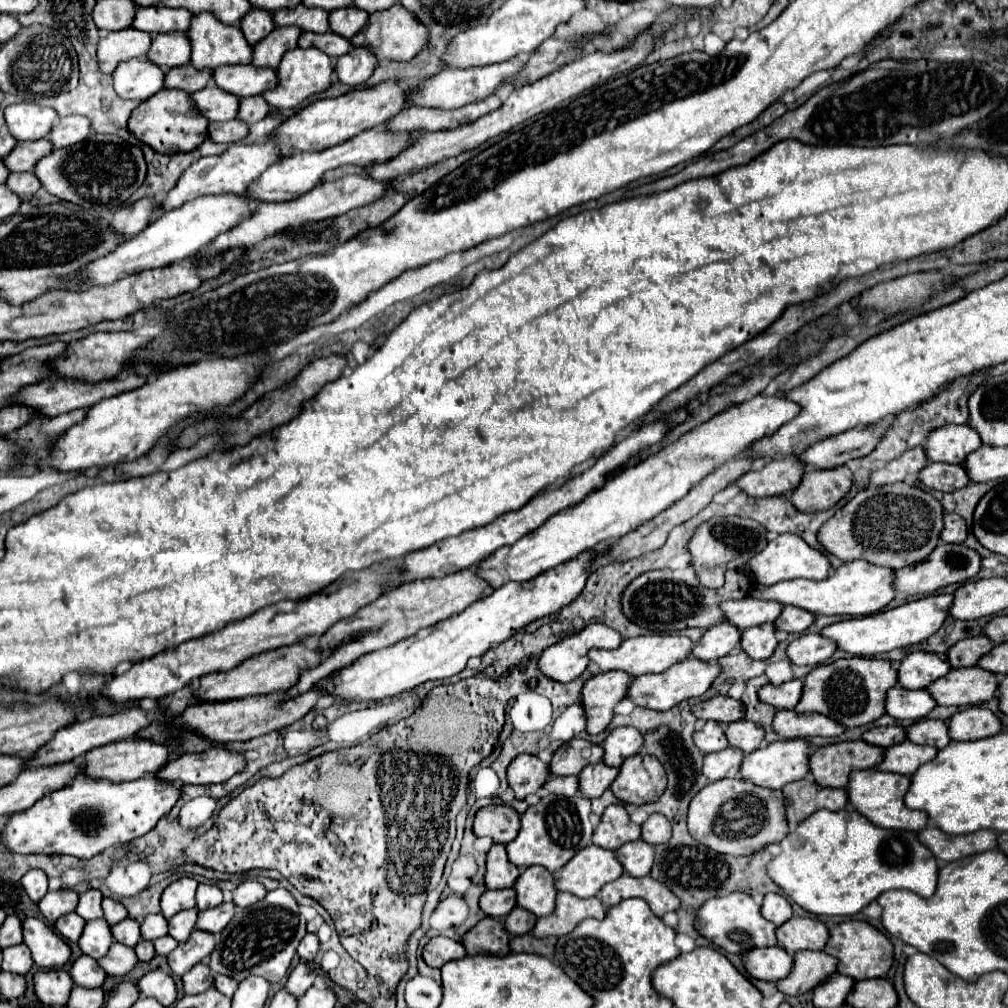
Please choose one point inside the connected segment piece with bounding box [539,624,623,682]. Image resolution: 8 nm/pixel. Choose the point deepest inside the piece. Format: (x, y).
(566, 660)

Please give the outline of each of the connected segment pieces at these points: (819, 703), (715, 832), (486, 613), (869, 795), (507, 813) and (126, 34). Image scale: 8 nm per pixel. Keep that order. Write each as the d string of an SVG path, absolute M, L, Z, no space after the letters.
M847 658L847 660L837 660L831 664L821 664L813 668L807 678L805 678L805 688L799 704L795 706L795 712L819 712L825 714L839 724L847 728L863 726L869 724L885 714L885 702L887 702L887 692L897 684L897 670L891 666L891 660L877 660L877 658Z
M725 778L707 784L693 796L689 804L687 826L695 840L715 852L749 856L773 842L781 842L789 834L785 806L787 800L781 790L759 788L743 778Z
M591 548L591 552L583 552L583 556L543 572L535 580L503 584L503 588L497 588L491 596L473 602L461 614L441 620L435 626L423 628L415 636L405 638L389 648L365 654L351 666L345 666L343 670L337 670L335 674L319 680L317 686L327 688L329 694L347 702L383 700L401 692L409 692L427 680L443 680L459 674L471 656L483 656L495 644L509 640L527 624L543 616L557 614L563 606L575 600L575 596L579 596L579 592L585 588L587 576L593 572L591 556L595 556L595 552L599 552L599 548Z
M871 768L871 770L851 772L847 792L849 792L849 802L855 806L855 810L861 812L863 816L867 816L867 820L871 820L873 824L877 824L881 828L919 832L921 828L925 828L929 816L923 810L911 810L905 806L905 794L907 794L909 786L911 786L909 776Z
M491 804L477 812L473 822L475 836L489 836L493 842L507 844L519 832L519 814L511 806Z
M125 28L119 32L109 32L99 42L97 58L103 72L113 72L123 60L139 58L151 48L151 34L139 32L137 28Z

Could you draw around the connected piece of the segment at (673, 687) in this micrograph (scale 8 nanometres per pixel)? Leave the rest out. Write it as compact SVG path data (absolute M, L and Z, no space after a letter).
M689 656L681 664L675 664L675 668L669 668L667 672L651 674L651 676L637 676L631 682L627 698L631 698L637 706L645 706L645 708L651 708L651 710L669 710L683 700L699 698L701 694L705 694L707 688L715 682L715 678L719 674L721 674L719 664L709 664L709 662L703 662L695 656Z

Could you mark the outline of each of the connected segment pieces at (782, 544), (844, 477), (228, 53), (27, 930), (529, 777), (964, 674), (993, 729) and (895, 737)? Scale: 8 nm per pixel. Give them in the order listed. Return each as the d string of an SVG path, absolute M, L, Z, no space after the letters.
M779 534L775 540L771 540L759 554L755 554L747 568L753 572L759 584L771 586L781 580L793 580L793 578L811 578L811 580L825 580L831 572L831 562L825 554L811 548L803 538L795 534Z
M845 464L829 470L807 470L791 500L801 512L819 512L845 498L851 486L853 474Z
M211 12L193 16L187 34L193 46L191 64L195 68L217 68L223 64L251 62L253 46L247 42L241 28L215 20Z
M39 918L23 920L23 942L29 946L39 968L61 968L71 958L69 944Z
M521 754L517 756L509 768L507 768L507 780L509 786L515 792L515 798L523 800L529 794L535 794L541 790L541 786L547 782L547 778L551 776L549 764L541 762L537 756L533 754Z
M979 666L955 668L947 676L935 680L935 684L927 686L937 704L943 706L969 706L989 702L995 696L997 688L997 674L987 672Z
M969 706L951 716L949 736L951 740L979 740L1001 732L1001 720L983 706Z
M879 726L879 728L867 730L863 734L863 740L865 742L871 742L871 744L879 744L883 748L889 748L893 744L905 742L907 740L907 734L905 734L905 728L903 726Z

